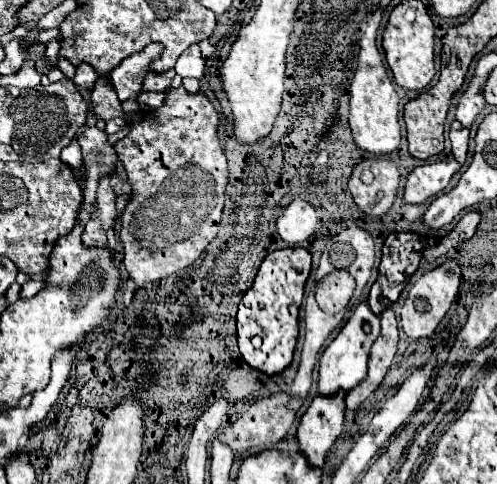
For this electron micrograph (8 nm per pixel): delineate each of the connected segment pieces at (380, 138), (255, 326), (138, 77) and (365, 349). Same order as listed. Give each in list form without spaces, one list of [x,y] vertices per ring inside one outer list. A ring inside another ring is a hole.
[[[366,33],[360,39],[360,55],[358,55],[358,67],[354,73],[354,79],[350,83],[350,129],[352,129],[352,137],[356,141],[356,145],[364,151],[376,153],[376,155],[384,155],[384,153],[392,153],[398,145],[400,145],[400,125],[398,125],[398,93],[386,73],[386,67],[382,63],[380,51],[376,49],[376,39],[366,39]]]
[[[286,247],[266,255],[248,293],[238,307],[238,345],[244,361],[268,375],[284,371],[298,339],[298,311],[304,295],[304,285],[310,273],[310,251],[304,247]],[[260,339],[260,343],[256,343]]]
[[[152,43],[144,47],[144,53],[134,53],[132,57],[126,57],[116,69],[112,69],[110,83],[114,85],[120,101],[126,101],[140,93],[144,77],[150,73],[148,65],[156,61],[156,57],[160,57],[162,51],[164,51],[164,45]]]
[[[362,301],[352,317],[346,321],[346,325],[340,329],[340,333],[332,339],[332,343],[326,347],[326,351],[320,357],[320,377],[318,377],[318,393],[322,395],[334,395],[338,389],[350,391],[354,389],[364,377],[368,369],[368,353],[376,337],[380,335],[380,315],[374,315],[366,301]],[[368,321],[372,325],[370,333],[364,333],[362,323]]]

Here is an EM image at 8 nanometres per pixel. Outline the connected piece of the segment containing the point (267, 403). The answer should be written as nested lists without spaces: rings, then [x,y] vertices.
[[[276,393],[264,399],[258,399],[244,415],[240,415],[240,419],[236,419],[234,423],[230,423],[222,435],[220,441],[224,441],[232,451],[236,453],[244,453],[246,449],[256,449],[256,451],[264,451],[274,447],[280,439],[286,437],[292,421],[294,421],[294,413],[292,409],[288,409],[288,395],[286,393]]]

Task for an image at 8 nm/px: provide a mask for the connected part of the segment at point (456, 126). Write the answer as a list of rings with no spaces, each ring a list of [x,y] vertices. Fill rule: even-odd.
[[[458,121],[450,123],[450,143],[452,143],[452,157],[458,163],[464,163],[468,151],[468,129],[462,127]]]

